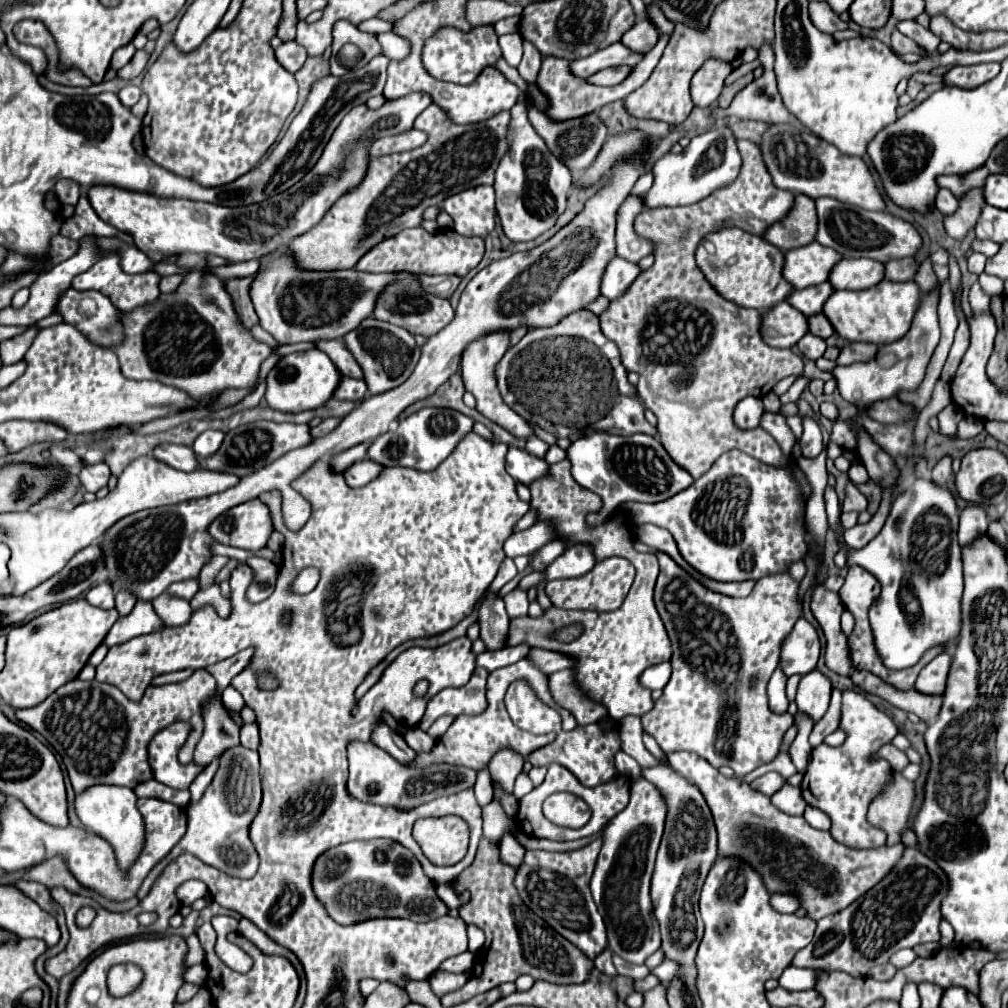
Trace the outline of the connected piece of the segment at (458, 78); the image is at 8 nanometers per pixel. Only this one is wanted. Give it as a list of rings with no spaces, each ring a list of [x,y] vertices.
[[[493,25],[473,27],[469,33],[459,33],[457,29],[441,29],[431,39],[427,39],[423,49],[423,65],[435,79],[461,85],[471,83],[481,73],[483,67],[495,65],[499,57],[501,49],[497,45],[497,35],[493,31]]]

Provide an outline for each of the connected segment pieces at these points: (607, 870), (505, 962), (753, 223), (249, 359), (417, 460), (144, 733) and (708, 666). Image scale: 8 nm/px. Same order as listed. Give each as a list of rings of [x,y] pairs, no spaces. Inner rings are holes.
[[[635,779],[631,783],[631,801],[627,809],[613,817],[603,833],[603,849],[591,877],[591,893],[607,927],[609,949],[629,963],[645,963],[645,959],[661,947],[649,883],[665,827],[665,813],[667,809],[657,787],[647,779]]]
[[[481,839],[475,861],[455,879],[457,893],[465,889],[471,891],[471,901],[459,909],[461,917],[485,931],[486,940],[479,953],[475,955],[475,965],[465,987],[447,993],[441,1003],[451,1007],[463,1003],[477,993],[485,993],[505,981],[515,981],[519,975],[527,973],[533,979],[543,979],[551,983],[583,983],[587,979],[593,961],[585,957],[581,949],[569,943],[565,937],[557,935],[541,917],[531,913],[531,909],[519,899],[513,885],[515,867],[501,863],[499,847],[491,845],[487,839]],[[525,943],[539,943],[539,949],[525,949]],[[569,953],[569,955],[567,955]]]
[[[739,139],[737,145],[741,145],[743,167],[739,179],[731,185],[717,189],[695,205],[645,209],[637,215],[637,233],[655,241],[655,263],[647,271],[641,271],[629,291],[611,301],[609,309],[599,315],[601,329],[617,343],[627,371],[639,374],[637,391],[641,403],[657,417],[663,447],[673,461],[687,469],[695,479],[729,449],[739,449],[767,465],[783,465],[785,459],[777,441],[764,429],[735,427],[733,407],[747,395],[767,395],[773,385],[787,375],[803,373],[803,359],[793,353],[793,349],[769,347],[763,341],[761,313],[721,297],[695,263],[697,245],[705,235],[725,227],[739,227],[763,237],[769,225],[781,221],[781,217],[793,209],[795,195],[773,185],[773,179],[761,161],[761,149],[745,139]],[[665,321],[671,327],[669,335],[675,335],[669,337],[669,345],[665,341]],[[644,329],[645,356],[641,344]],[[683,335],[691,335],[691,341],[685,341]]]
[[[199,271],[189,273],[175,293],[161,295],[155,303],[125,313],[123,325],[127,339],[115,349],[121,371],[133,379],[155,379],[177,387],[189,393],[189,397],[193,397],[197,403],[213,393],[223,393],[225,389],[253,389],[259,381],[261,363],[273,351],[269,345],[255,341],[247,329],[241,329],[231,297],[227,295],[221,279],[213,275],[201,275]]]
[[[427,407],[405,417],[395,431],[377,437],[369,447],[369,459],[385,467],[411,467],[417,471],[433,471],[457,445],[457,441],[473,429],[473,419],[453,409]]]
[[[199,669],[189,679],[171,685],[149,685],[139,703],[127,699],[117,687],[99,681],[69,681],[59,687],[43,703],[17,709],[19,721],[39,731],[47,743],[61,755],[75,793],[83,793],[93,785],[121,785],[135,789],[135,785],[153,779],[147,747],[149,741],[165,727],[185,721],[191,725],[185,745],[179,749],[179,761],[193,759],[195,745],[203,733],[201,707],[215,691],[215,679],[209,671]]]
[[[653,553],[661,565],[661,573],[655,585],[655,607],[673,645],[673,673],[653,709],[641,717],[643,729],[655,737],[665,753],[693,751],[705,757],[713,767],[727,765],[735,771],[737,777],[745,777],[759,765],[775,759],[783,733],[793,725],[793,715],[789,711],[773,713],[769,709],[765,689],[769,677],[779,665],[781,641],[785,641],[785,635],[791,633],[795,621],[801,617],[801,605],[797,605],[799,581],[793,581],[787,573],[767,575],[755,583],[749,597],[725,597],[701,585],[667,553]],[[727,651],[735,651],[733,655],[739,657],[725,657]],[[751,677],[757,677],[757,683],[749,689]]]

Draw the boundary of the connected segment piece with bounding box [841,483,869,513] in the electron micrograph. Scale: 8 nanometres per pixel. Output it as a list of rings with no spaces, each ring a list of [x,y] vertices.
[[[849,483],[847,485],[847,495],[845,495],[845,501],[843,501],[843,513],[849,513],[849,511],[857,511],[857,513],[861,513],[861,511],[865,511],[867,509],[867,499],[855,489],[855,485],[853,483]]]

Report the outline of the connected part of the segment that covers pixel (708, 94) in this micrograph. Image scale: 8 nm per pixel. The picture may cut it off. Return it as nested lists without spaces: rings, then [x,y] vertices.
[[[713,57],[705,61],[705,65],[701,65],[701,69],[691,79],[691,97],[695,107],[705,109],[719,97],[723,81],[731,73],[731,69],[733,67],[729,63],[717,61]]]

